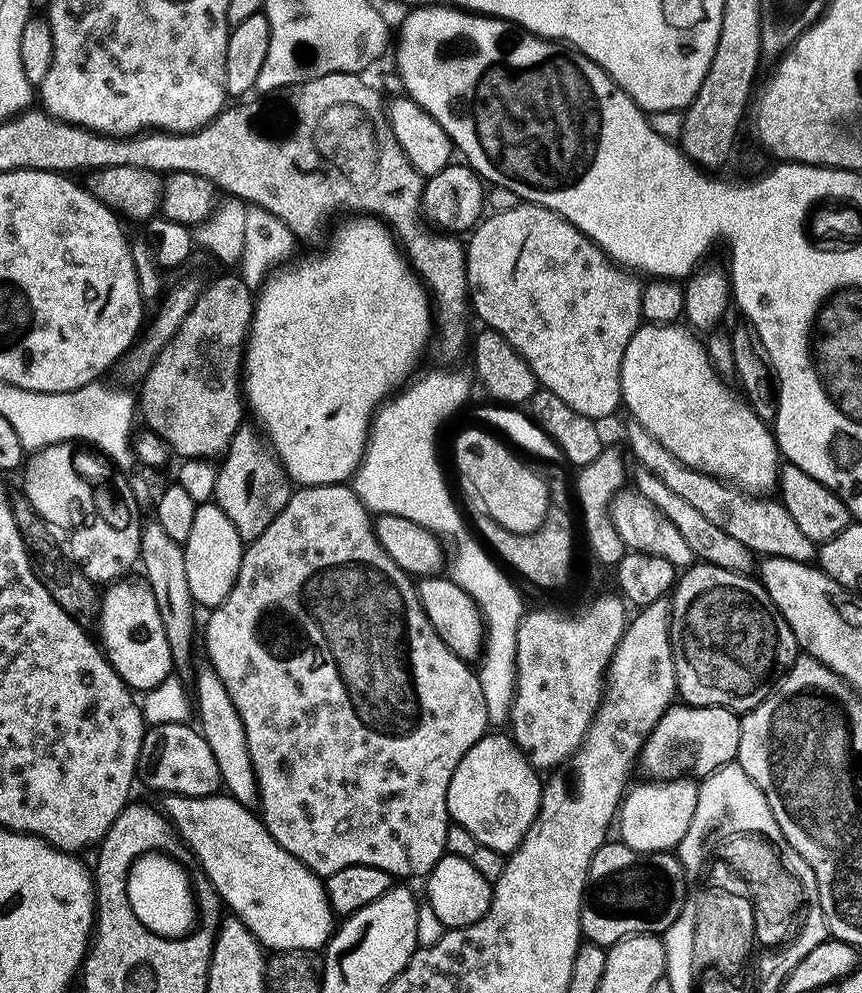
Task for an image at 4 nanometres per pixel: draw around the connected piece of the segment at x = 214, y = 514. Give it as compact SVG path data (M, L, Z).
M215 502L197 503L189 537L183 542L186 580L193 600L204 610L218 607L230 594L242 566L246 542Z

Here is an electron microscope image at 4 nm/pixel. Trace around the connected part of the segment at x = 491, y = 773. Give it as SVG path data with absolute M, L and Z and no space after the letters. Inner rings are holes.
M486 734L458 762L448 787L448 815L461 824L478 842L510 854L524 841L540 809L541 773L532 767L516 741Z

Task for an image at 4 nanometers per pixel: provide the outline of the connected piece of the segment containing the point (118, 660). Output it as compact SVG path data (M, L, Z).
M121 578L103 589L98 609L98 643L124 683L143 694L173 675L174 671L166 630L163 629L151 586L143 579L132 579Z

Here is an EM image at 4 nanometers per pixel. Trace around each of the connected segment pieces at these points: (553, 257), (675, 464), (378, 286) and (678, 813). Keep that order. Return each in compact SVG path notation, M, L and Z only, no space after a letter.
M517 202L513 208L507 208L501 212L493 211L491 214L485 215L471 235L467 237L466 251L468 253L468 295L475 319L477 316L484 323L482 325L485 329L491 330L505 340L517 355L528 363L530 370L536 376L539 387L550 390L550 394L558 394L558 398L562 398L562 402L566 402L566 406L570 406L578 414L597 422L603 422L607 416L614 415L616 407L619 409L622 404L620 394L622 354L626 350L630 338L642 323L640 314L642 310L641 281L636 281L639 279L631 271L612 263L607 254L591 238L582 234L582 230L573 226L569 220L548 208L527 202Z
M630 418L626 422L626 438L636 460L635 463L650 471L675 494L701 512L709 522L718 526L720 530L724 530L729 536L733 536L753 554L761 557L790 558L804 563L809 563L817 557L817 545L795 525L794 518L791 518L790 512L779 499L747 493L715 476L686 467L680 460L674 458L657 439L654 439L637 420Z
M379 218L345 220L348 221L337 230L332 245L325 252L320 252L317 256L308 256L297 264L289 263L267 277L255 293L257 296L256 305L252 308L252 322L247 325L246 347L243 349L242 396L247 407L252 407L257 422L264 427L271 451L280 460L285 473L296 486L342 484L355 473L364 458L364 449L370 435L370 421L378 405L395 384L403 385L409 379L407 376L411 374L412 367L420 360L424 339L427 338L428 331L433 331L434 328L434 308L430 303L430 293L420 277L412 271L409 261L402 255L391 228Z
M688 778L643 783L625 795L618 809L619 839L630 846L630 850L639 852L666 852L675 849L682 842L694 818L697 785Z

